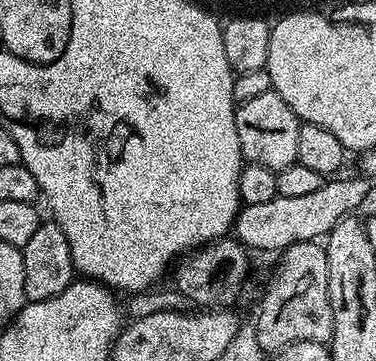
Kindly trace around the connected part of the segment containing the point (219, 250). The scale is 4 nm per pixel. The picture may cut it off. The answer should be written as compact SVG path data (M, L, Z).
M228 235L212 241L210 245L184 256L174 266L175 285L179 293L187 301L192 301L192 306L202 307L204 310L221 309L234 306L234 301L239 297L239 288L251 269L248 250L234 236Z

